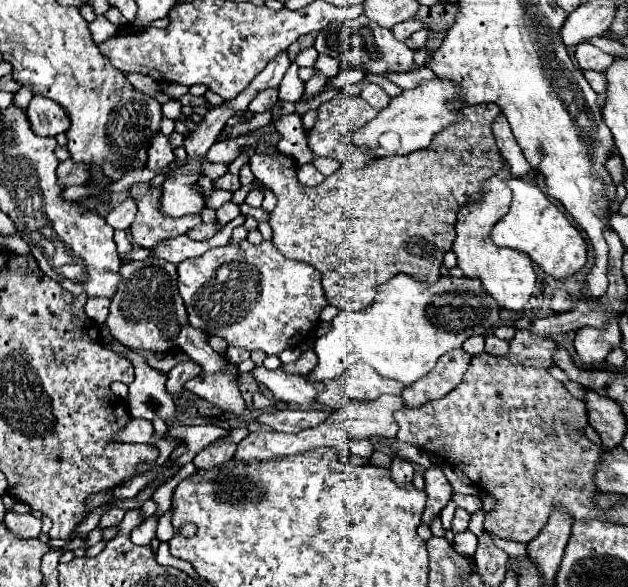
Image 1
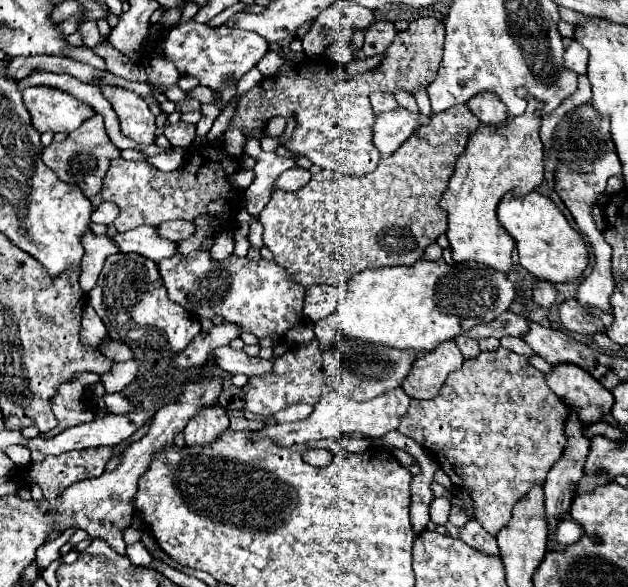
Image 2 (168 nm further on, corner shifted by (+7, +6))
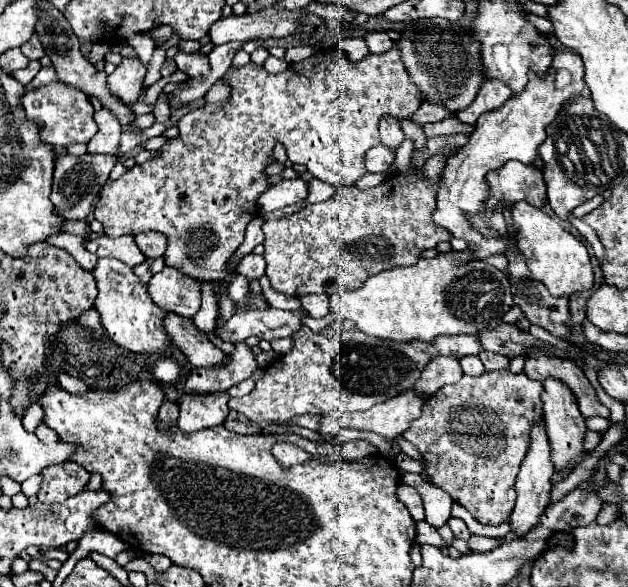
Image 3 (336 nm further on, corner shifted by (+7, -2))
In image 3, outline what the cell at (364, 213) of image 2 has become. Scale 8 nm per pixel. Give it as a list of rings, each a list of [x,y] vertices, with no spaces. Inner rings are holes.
[[[455,134],[455,136],[435,136],[429,138],[423,152],[413,154],[413,168],[407,174],[391,174],[389,180],[383,184],[369,188],[369,190],[357,190],[353,186],[337,188],[337,192],[319,204],[305,206],[301,212],[291,214],[283,220],[271,220],[263,224],[265,232],[265,262],[267,262],[267,278],[271,282],[271,288],[285,294],[285,296],[305,296],[315,292],[327,292],[329,296],[341,290],[357,290],[363,286],[363,282],[369,276],[375,276],[381,270],[389,270],[395,266],[411,266],[419,260],[419,254],[427,248],[435,248],[439,242],[449,240],[451,234],[447,230],[439,230],[433,222],[433,206],[435,206],[435,194],[437,184],[429,184],[421,176],[423,162],[439,154],[443,146],[451,146],[459,150],[469,142],[469,136]]]

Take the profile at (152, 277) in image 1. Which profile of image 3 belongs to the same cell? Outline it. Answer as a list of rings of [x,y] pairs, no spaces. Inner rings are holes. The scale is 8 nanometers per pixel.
[[[99,258],[91,274],[99,290],[95,306],[101,314],[101,324],[115,344],[131,352],[161,352],[171,346],[169,336],[161,330],[161,318],[165,316],[165,310],[153,304],[147,286],[137,282],[137,276],[129,266],[117,262],[115,258]]]

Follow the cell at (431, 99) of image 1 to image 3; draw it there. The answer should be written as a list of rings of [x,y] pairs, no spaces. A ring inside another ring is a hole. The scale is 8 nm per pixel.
[[[379,144],[365,154],[365,168],[367,172],[385,172],[393,164],[393,158],[395,158],[395,152],[385,150],[385,146]]]

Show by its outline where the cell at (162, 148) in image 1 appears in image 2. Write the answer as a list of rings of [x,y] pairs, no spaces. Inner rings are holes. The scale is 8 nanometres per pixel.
[[[101,86],[101,90],[119,116],[121,132],[139,146],[153,144],[157,126],[155,126],[155,116],[151,114],[147,102],[141,96],[123,88]]]

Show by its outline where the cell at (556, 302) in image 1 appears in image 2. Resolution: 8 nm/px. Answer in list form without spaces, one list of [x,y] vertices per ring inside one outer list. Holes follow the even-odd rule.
[[[567,300],[567,302],[559,304],[559,316],[567,330],[587,334],[587,336],[591,336],[595,332],[605,332],[603,322],[587,322],[585,324],[585,314],[581,314],[581,306],[577,306],[577,300]]]

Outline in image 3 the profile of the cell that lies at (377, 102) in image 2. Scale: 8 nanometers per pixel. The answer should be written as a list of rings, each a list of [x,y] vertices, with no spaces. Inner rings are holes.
[[[383,118],[379,124],[379,132],[381,132],[381,144],[391,150],[397,150],[401,146],[401,142],[405,140],[405,134],[403,134],[397,118]]]

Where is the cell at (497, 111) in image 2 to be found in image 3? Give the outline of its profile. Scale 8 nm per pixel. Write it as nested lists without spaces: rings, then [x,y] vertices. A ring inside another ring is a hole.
[[[487,80],[483,82],[475,102],[471,106],[467,106],[465,110],[457,112],[457,118],[465,124],[475,124],[477,118],[489,110],[497,110],[513,92],[509,90],[507,84],[499,82],[499,80]]]

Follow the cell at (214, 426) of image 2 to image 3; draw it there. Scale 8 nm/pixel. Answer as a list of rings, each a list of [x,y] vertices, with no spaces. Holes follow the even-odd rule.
[[[227,392],[183,394],[177,402],[179,428],[189,434],[189,432],[197,432],[197,430],[205,430],[205,428],[223,424],[229,414],[227,400],[229,400]]]

